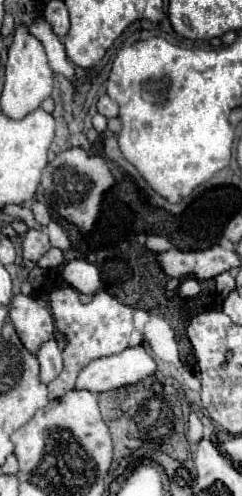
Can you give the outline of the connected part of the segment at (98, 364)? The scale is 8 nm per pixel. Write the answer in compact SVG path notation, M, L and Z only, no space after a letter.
M142 345L128 347L118 355L102 357L102 359L88 363L80 371L74 389L76 391L86 389L94 393L112 391L124 385L138 383L154 375L154 371L156 371L156 363Z

